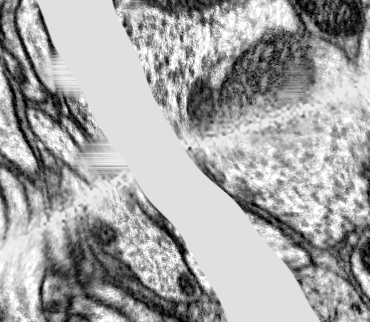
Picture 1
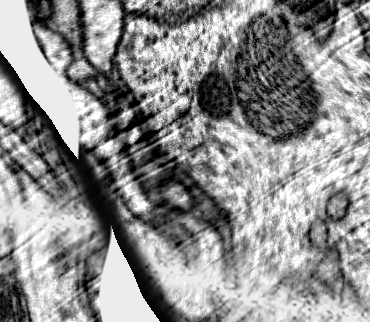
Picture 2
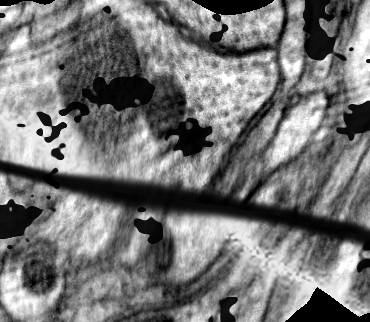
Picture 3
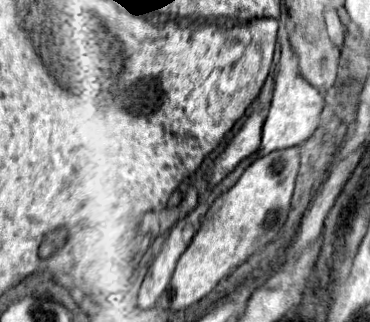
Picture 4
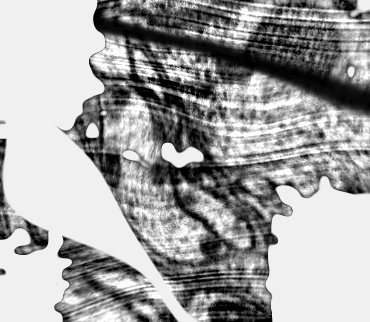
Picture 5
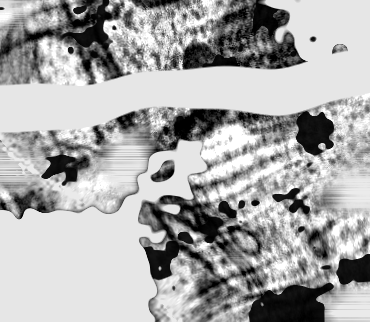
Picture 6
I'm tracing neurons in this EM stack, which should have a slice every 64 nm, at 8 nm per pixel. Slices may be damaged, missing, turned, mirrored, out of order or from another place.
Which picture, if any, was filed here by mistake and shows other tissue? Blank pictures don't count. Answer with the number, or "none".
none

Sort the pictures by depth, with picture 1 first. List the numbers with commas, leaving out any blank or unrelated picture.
1, 2, 3, 6, 5, 4

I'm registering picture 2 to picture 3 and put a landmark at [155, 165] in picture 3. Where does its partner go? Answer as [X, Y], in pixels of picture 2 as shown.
[226, 135]

